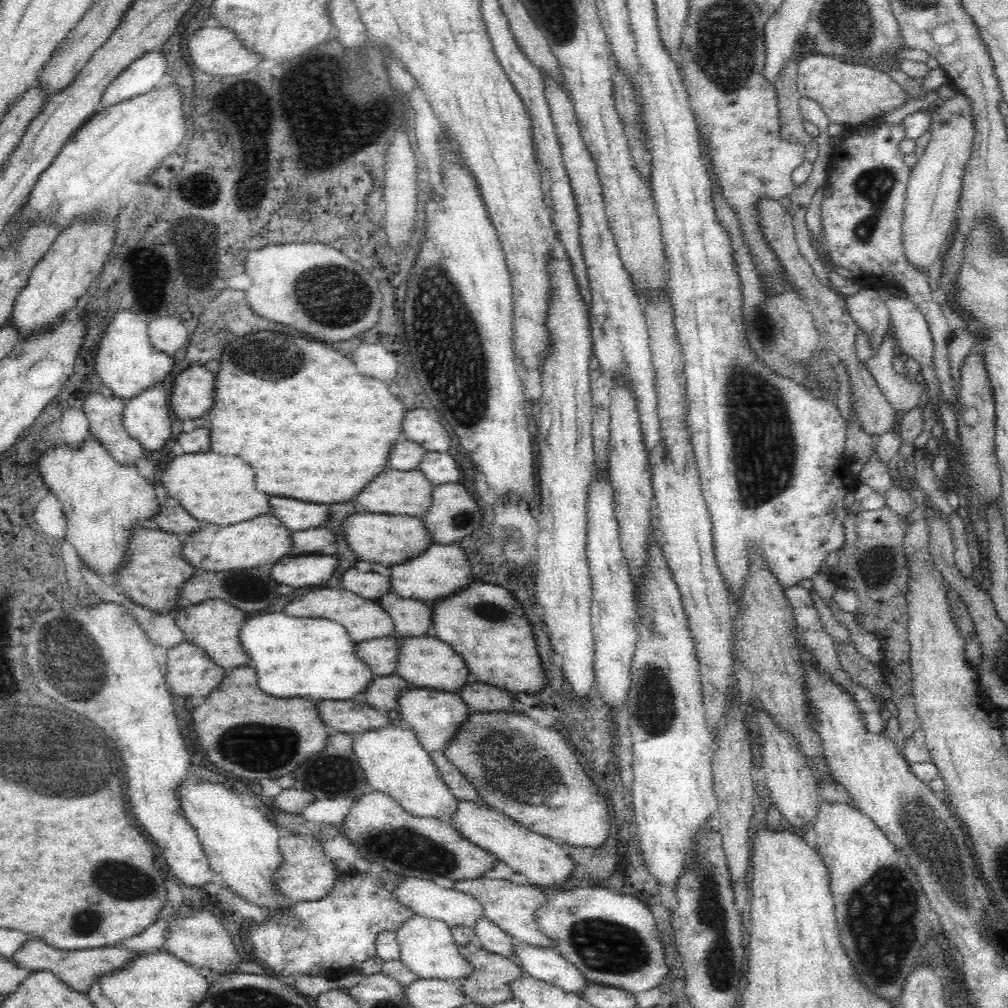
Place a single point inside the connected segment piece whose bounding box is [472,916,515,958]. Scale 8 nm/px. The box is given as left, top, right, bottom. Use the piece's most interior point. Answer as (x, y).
(487, 934)

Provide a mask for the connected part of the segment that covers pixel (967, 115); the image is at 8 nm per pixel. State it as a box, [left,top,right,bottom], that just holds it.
[903,92,975,270]

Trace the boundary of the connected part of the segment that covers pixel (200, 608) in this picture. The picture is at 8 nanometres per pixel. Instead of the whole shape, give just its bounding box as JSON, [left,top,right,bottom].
[172,599,250,670]

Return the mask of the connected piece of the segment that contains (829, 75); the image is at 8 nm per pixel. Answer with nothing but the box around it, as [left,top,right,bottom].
[797,54,909,128]

